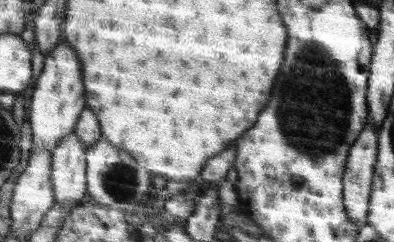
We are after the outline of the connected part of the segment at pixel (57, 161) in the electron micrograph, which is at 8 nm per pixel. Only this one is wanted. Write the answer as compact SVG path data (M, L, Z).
M73 132L63 138L51 152L55 204L69 204L76 207L83 203L83 198L87 195L85 152L84 145Z

